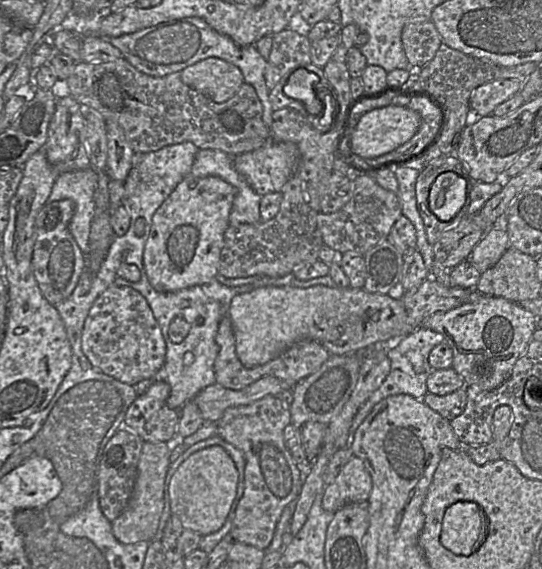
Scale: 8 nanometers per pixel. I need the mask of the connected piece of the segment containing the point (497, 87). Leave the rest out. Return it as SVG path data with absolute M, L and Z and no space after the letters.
M497 79L478 86L471 92L469 99L472 118L474 113L482 117L492 114L496 106L509 99L515 93L520 92L521 86L522 83L517 79Z

